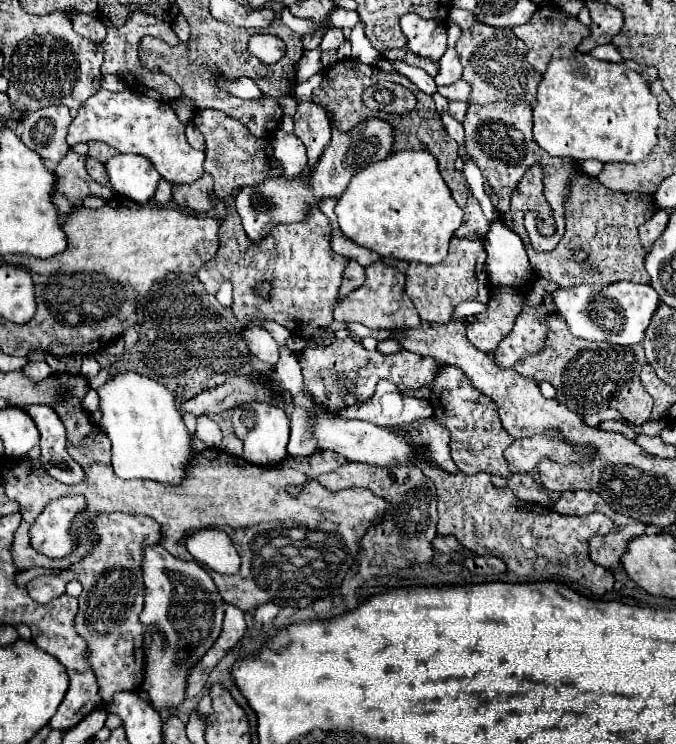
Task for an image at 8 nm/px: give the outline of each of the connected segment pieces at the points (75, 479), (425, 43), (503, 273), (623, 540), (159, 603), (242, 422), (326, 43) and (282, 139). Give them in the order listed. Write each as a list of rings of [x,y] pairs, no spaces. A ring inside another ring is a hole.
[[[24,406],[24,412],[36,422],[40,430],[40,464],[62,484],[80,484],[84,470],[66,450],[66,430],[58,414],[50,406]]]
[[[406,14],[400,18],[404,36],[408,38],[408,50],[418,56],[440,60],[446,52],[446,26],[436,20],[426,20],[418,14]]]
[[[496,220],[484,238],[486,270],[492,286],[528,286],[534,280],[520,236]]]
[[[614,516],[614,524],[616,526],[608,536],[594,536],[588,540],[590,560],[604,568],[622,568],[620,554],[626,550],[628,540],[644,534],[646,530],[646,524],[624,516]]]
[[[148,546],[144,550],[142,570],[146,602],[140,622],[144,626],[154,626],[154,632],[144,658],[144,682],[140,690],[148,694],[152,708],[166,718],[168,714],[176,714],[186,700],[188,672],[218,640],[226,604],[214,580],[198,562],[178,560],[162,546]]]
[[[246,402],[232,410],[234,434],[244,444],[244,460],[260,466],[278,466],[286,456],[286,444],[290,436],[290,418],[284,408],[268,402]]]
[[[330,28],[330,30],[328,30],[328,34],[326,34],[326,36],[322,38],[322,42],[320,42],[320,50],[322,50],[322,52],[338,50],[342,42],[344,42],[342,30],[338,30],[338,28]]]
[[[276,130],[272,134],[272,146],[274,146],[276,158],[286,168],[284,176],[290,178],[290,176],[298,174],[300,170],[304,170],[308,166],[306,148],[304,148],[304,144],[294,134],[286,134],[282,130]]]

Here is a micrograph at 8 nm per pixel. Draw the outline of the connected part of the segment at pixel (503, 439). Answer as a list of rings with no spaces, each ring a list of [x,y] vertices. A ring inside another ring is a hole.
[[[444,366],[444,370],[440,370],[440,378],[432,382],[430,402],[434,416],[440,418],[440,422],[444,422],[444,426],[452,432],[452,458],[464,474],[488,472],[504,480],[512,476],[512,470],[504,458],[504,450],[512,444],[512,440],[500,422],[498,406],[492,398],[478,392],[470,380],[464,378],[464,372],[456,366]]]

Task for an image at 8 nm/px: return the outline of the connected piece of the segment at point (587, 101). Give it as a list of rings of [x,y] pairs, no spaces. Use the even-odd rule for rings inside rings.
[[[590,54],[556,58],[538,84],[534,140],[550,156],[636,164],[654,150],[658,124],[656,98],[644,78],[626,64],[600,62]]]

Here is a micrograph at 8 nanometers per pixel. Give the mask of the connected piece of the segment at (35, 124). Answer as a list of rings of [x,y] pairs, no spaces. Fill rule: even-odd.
[[[48,106],[36,110],[24,118],[22,140],[30,150],[42,154],[44,160],[60,162],[70,150],[66,142],[66,130],[72,122],[66,106]]]

